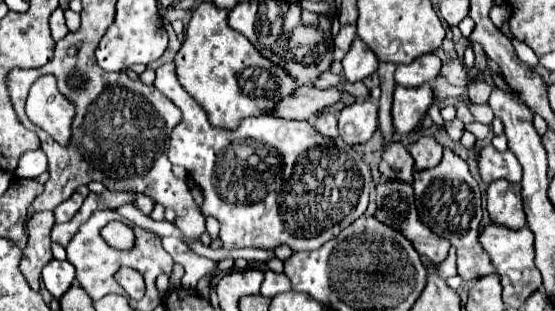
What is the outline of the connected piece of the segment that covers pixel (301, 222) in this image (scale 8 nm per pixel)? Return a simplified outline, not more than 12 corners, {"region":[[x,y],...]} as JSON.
{"region":[[174,64],[168,148],[224,248],[316,250],[372,172],[308,122],[214,128]]}

